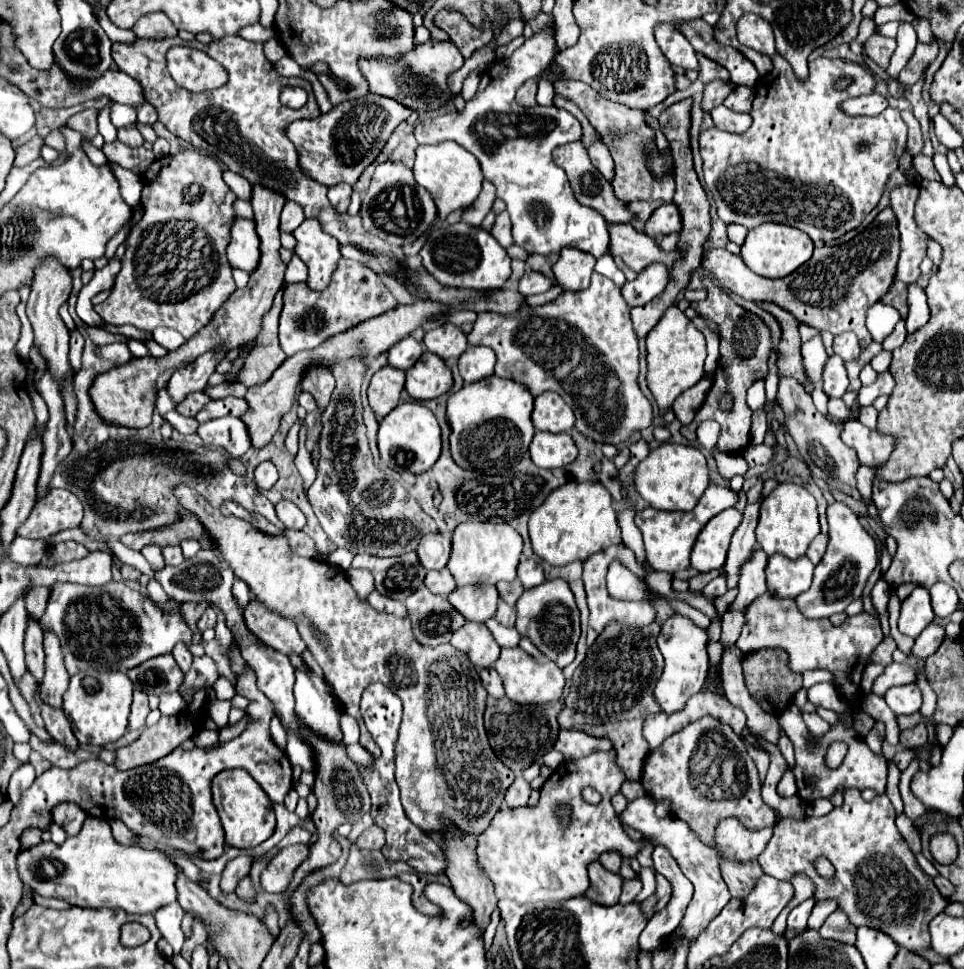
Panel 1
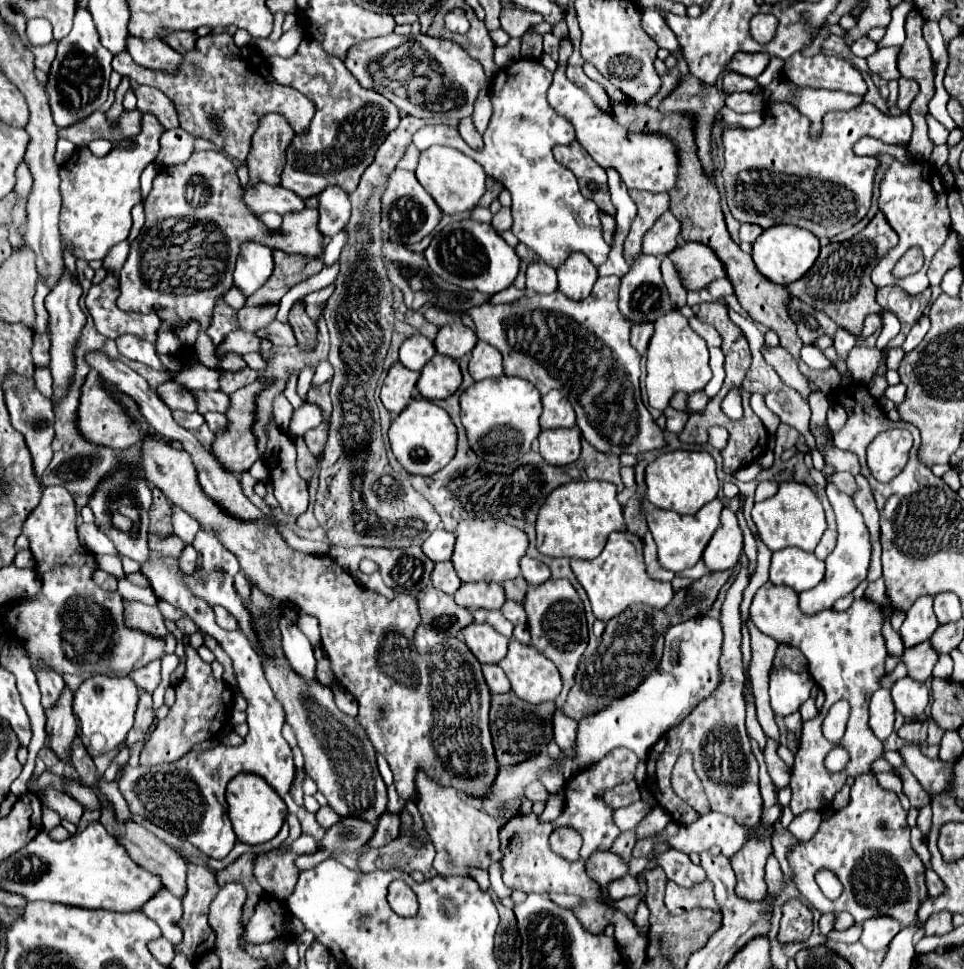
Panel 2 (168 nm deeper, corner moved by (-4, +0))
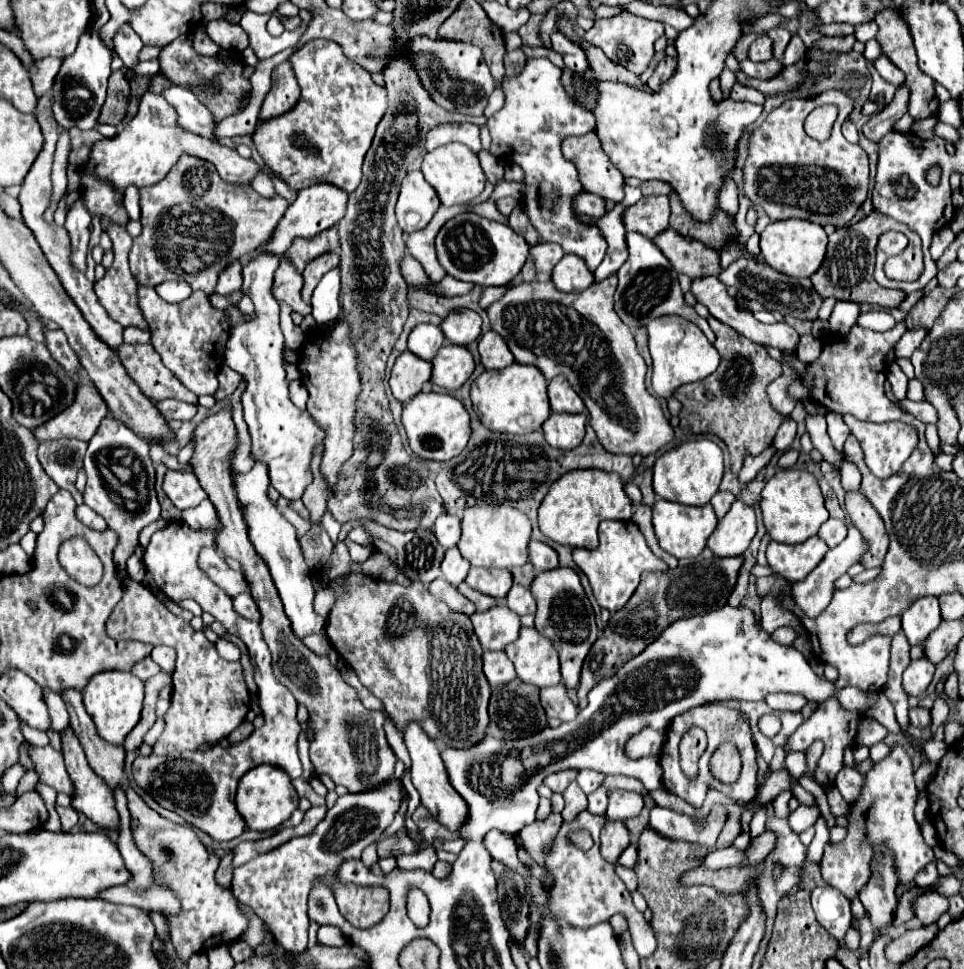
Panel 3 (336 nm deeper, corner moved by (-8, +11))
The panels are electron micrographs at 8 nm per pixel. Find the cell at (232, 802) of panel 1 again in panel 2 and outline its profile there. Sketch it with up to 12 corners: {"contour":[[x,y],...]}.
{"contour":[[260,775],[228,783],[228,817],[238,839],[274,839],[288,815]]}

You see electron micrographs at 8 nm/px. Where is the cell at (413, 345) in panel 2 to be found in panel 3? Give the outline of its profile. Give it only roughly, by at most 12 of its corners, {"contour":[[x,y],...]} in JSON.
{"contour":[[418,324],[408,336],[408,350],[432,360],[444,334],[434,324]]}

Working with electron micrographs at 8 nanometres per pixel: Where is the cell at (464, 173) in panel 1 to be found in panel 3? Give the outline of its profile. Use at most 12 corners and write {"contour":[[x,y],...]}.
{"contour":[[460,142],[426,152],[422,174],[444,206],[484,190],[478,154]]}

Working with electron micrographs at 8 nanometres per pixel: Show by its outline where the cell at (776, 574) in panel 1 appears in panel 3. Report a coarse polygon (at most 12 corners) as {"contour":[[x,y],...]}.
{"contour":[[812,536],[802,544],[770,542],[766,558],[776,574],[800,582],[828,546]]}

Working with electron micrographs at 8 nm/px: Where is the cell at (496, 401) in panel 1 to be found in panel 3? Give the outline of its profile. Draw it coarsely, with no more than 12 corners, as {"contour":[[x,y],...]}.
{"contour":[[536,366],[484,370],[470,388],[494,432],[540,430],[550,416]]}

